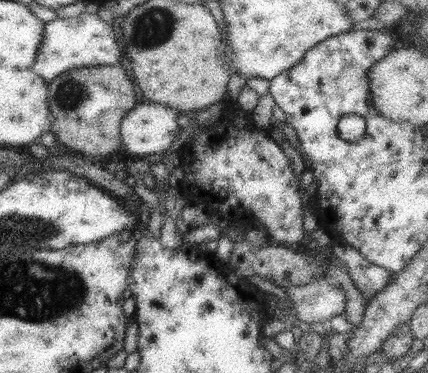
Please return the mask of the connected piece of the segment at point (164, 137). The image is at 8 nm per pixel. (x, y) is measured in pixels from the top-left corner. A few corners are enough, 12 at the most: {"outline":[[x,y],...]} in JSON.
{"outline":[[138,104],[120,123],[123,152],[169,150],[178,113]]}

